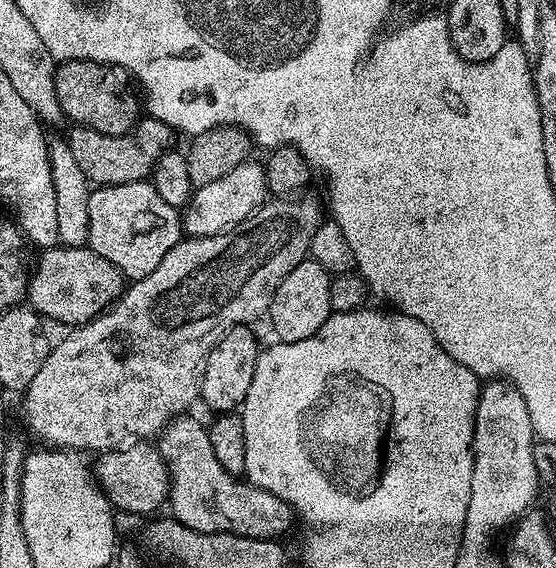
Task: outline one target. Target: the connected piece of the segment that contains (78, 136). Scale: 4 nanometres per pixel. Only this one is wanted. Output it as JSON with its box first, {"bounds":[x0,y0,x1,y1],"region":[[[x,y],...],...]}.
{"bounds":[65,115,172,187],"region":[[[150,115],[144,116],[131,132],[121,135],[101,135],[101,131],[82,127],[72,130],[65,137],[69,151],[73,151],[77,167],[85,171],[88,181],[95,187],[148,180],[161,155],[172,148],[172,129]]]}

